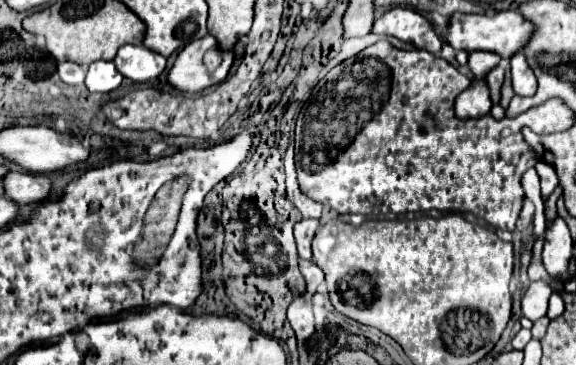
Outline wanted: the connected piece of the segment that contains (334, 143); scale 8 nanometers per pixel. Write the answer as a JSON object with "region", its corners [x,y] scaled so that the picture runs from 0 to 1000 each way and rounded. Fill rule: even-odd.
{"region":[[[656,112],[642,129],[635,129],[632,140],[625,140],[622,151],[594,167],[590,178],[583,178],[580,189],[569,195],[569,205],[563,216],[556,216],[545,244],[538,271],[524,288],[517,326],[514,326],[514,353],[510,353],[510,386],[514,386],[514,474],[517,474],[517,507],[524,518],[524,529],[559,562],[576,567],[587,584],[625,584],[625,589],[660,589],[660,584],[712,584],[712,578],[743,578],[743,573],[757,573],[757,578],[788,578],[788,584],[823,584],[826,595],[847,605],[854,622],[861,627],[882,627],[892,633],[896,605],[899,605],[899,584],[906,573],[906,551],[910,551],[910,518],[906,518],[906,479],[917,458],[931,452],[931,436],[924,430],[924,408],[920,397],[913,397],[903,353],[906,326],[903,321],[875,321],[868,332],[861,332],[854,315],[840,315],[830,326],[795,326],[788,315],[788,277],[792,266],[809,249],[816,238],[816,216],[809,205],[802,205],[795,189],[788,189],[774,162],[757,156],[743,140],[698,140],[688,134],[684,123],[677,123],[674,112]]]}

